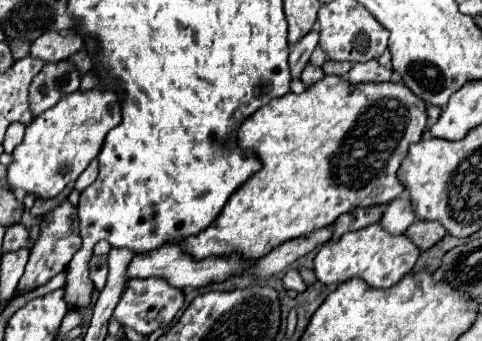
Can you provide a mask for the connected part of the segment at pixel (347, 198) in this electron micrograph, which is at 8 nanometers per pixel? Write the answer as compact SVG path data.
M325 76L323 80L319 80L319 84L307 88L305 92L301 94L295 94L295 92L289 92L281 98L275 98L271 100L267 106L259 108L253 116L249 116L241 128L239 128L239 134L237 134L237 142L239 142L239 148L243 150L251 150L259 162L261 162L261 170L255 172L247 182L243 182L233 194L231 198L227 200L225 208L221 210L221 214L217 216L217 220L207 228L203 230L201 234L197 236L189 236L189 238L183 238L175 244L181 246L183 252L187 252L189 256L193 256L195 260L205 260L205 258L223 258L223 256L231 256L233 252L243 256L245 254L245 260L249 258L249 254L259 254L259 256L265 256L271 248L287 242L287 240L293 240L293 238L301 238L301 236L309 236L313 230L321 230L321 228L327 228L339 214L343 212L351 212L355 210L359 204L363 208L367 206L385 206L389 204L393 198L397 198L401 192L403 192L403 186L399 184L397 180L397 170L399 170L399 164L403 160L403 156L407 154L407 148L409 144L413 142L419 142L421 134L423 134L423 128L427 124L427 106L423 100L419 100L419 96L415 96L405 84L395 84L395 82L383 82L383 84L349 84L347 78L343 76Z

